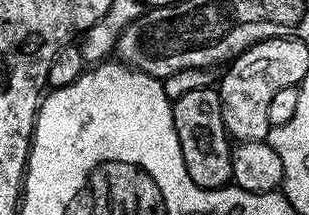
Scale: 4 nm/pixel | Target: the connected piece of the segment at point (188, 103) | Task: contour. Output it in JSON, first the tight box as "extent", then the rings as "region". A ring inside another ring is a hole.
{"extent":[172,86,233,191],"region":[[[216,86],[195,89],[172,100],[175,133],[179,137],[179,149],[183,153],[183,165],[187,165],[187,177],[197,187],[210,191],[226,186],[232,180],[233,147],[225,129],[221,112],[221,97]]]}

